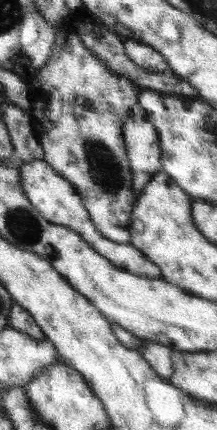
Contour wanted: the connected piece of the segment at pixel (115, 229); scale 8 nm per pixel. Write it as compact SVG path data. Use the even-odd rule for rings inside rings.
M66 24L59 26L51 58L40 68L37 76L41 81L41 93L47 90L51 94L53 90L57 90L63 98L61 116L32 116L34 132L44 151L43 161L49 163L62 178L73 184L91 221L105 238L118 243L129 243L129 226L132 223L133 208L138 195L135 195L132 189L133 174L127 157L122 126L129 118L132 106L137 104L141 88L127 77L113 73L97 55L93 55L85 47L75 30Z

